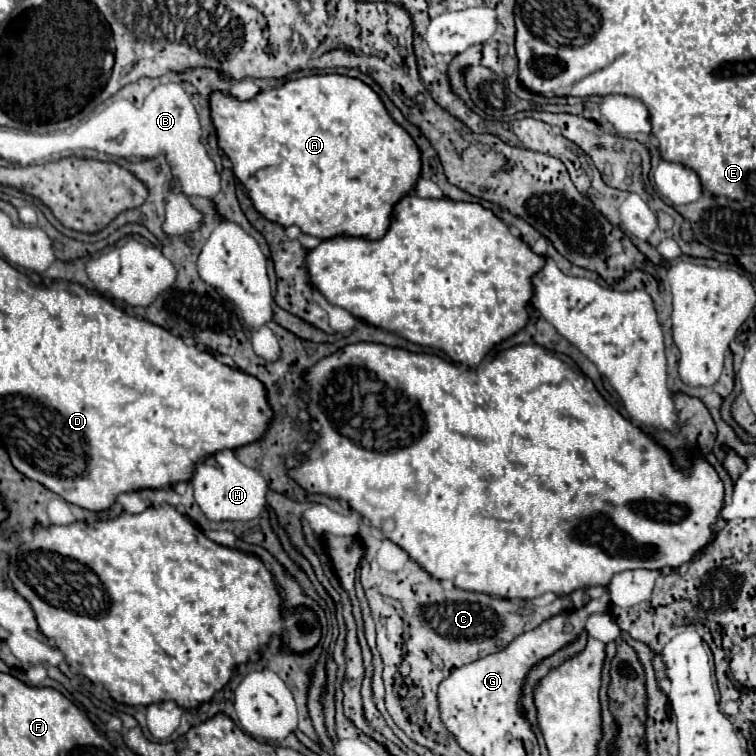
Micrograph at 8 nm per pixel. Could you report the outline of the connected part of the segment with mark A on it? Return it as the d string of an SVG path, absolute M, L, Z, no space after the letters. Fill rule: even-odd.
M316 74L316 76L304 76L298 80L288 80L278 88L270 88L270 90L260 90L254 98L250 100L238 100L230 94L224 92L210 92L210 118L212 124L216 128L216 136L218 136L218 148L224 152L224 156L232 162L232 172L234 176L240 180L242 188L248 192L254 208L270 222L276 222L280 226L292 226L296 224L302 232L316 236L320 240L326 238L334 238L334 236L362 236L362 238L370 238L376 240L380 236L384 236L388 232L390 226L390 210L392 206L408 192L412 192L418 176L420 176L420 150L414 144L414 140L410 138L410 134L398 126L386 112L382 100L378 98L378 94L364 84L358 78L350 78L350 76L340 76L340 74Z

